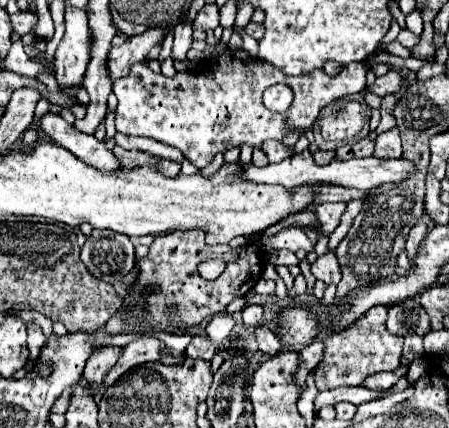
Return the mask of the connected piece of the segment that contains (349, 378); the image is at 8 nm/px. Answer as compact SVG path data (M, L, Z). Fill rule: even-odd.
M374 306L352 328L324 338L324 354L314 372L318 392L340 388L340 386L360 386L372 374L394 370L400 366L404 338L394 336L386 330L386 316L388 316L388 308Z

